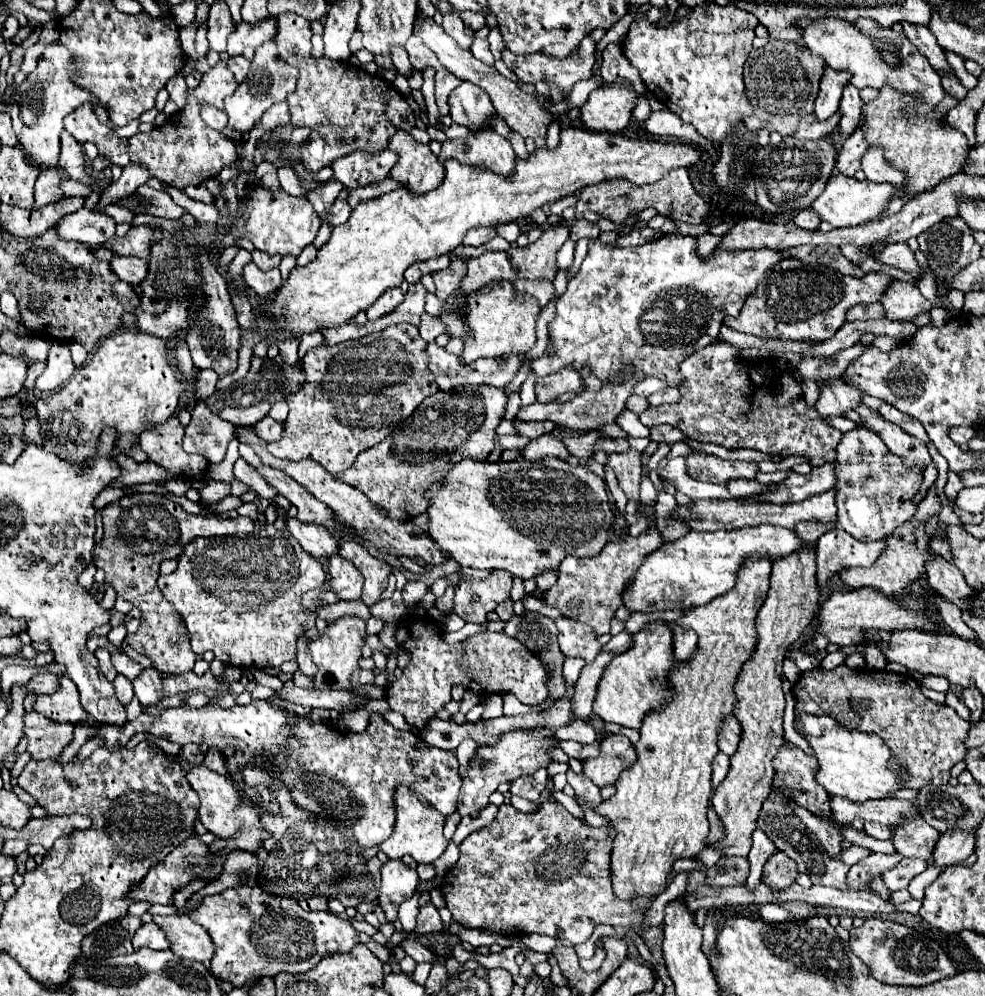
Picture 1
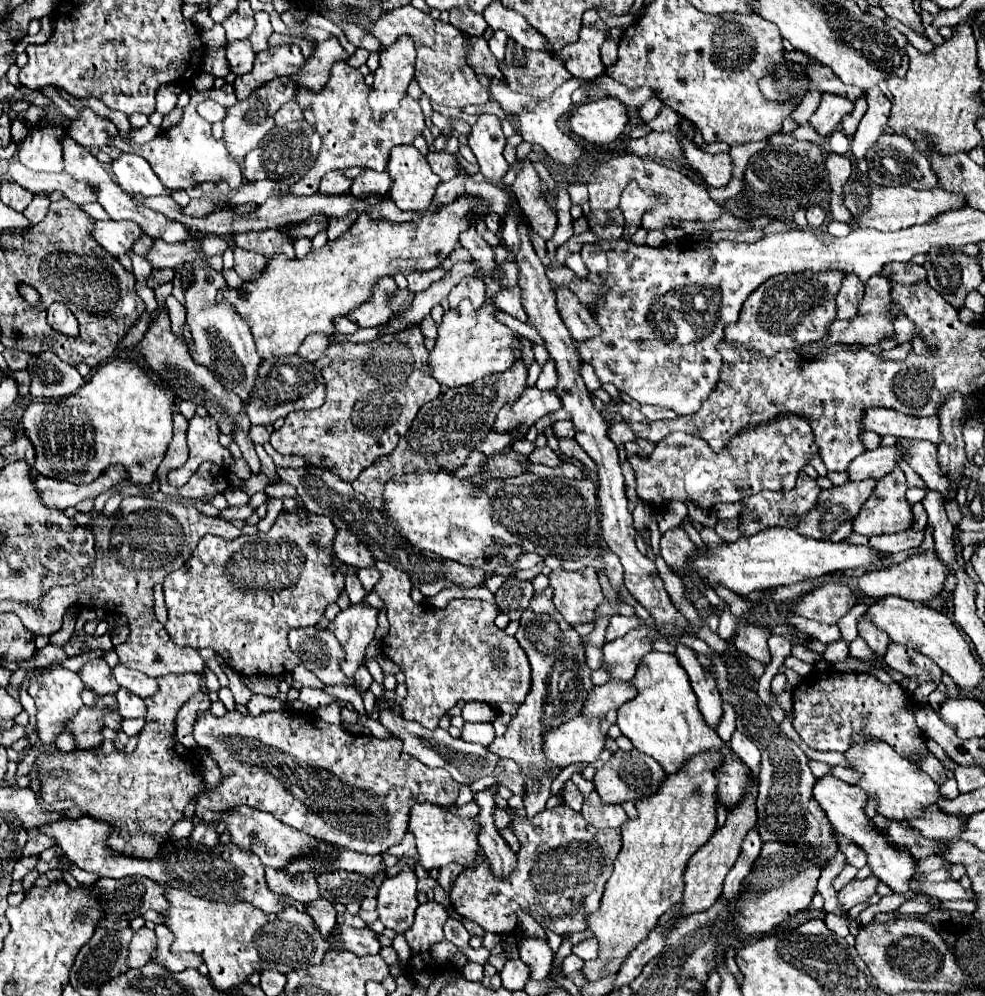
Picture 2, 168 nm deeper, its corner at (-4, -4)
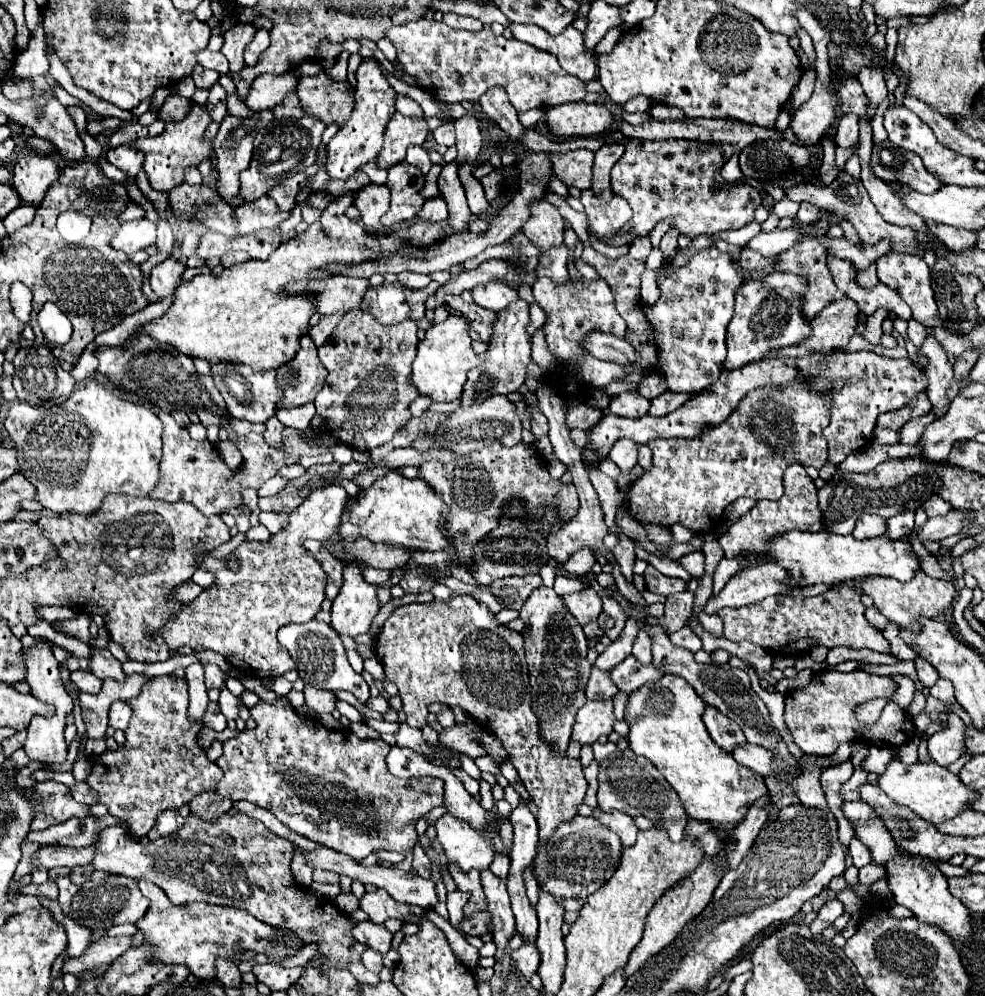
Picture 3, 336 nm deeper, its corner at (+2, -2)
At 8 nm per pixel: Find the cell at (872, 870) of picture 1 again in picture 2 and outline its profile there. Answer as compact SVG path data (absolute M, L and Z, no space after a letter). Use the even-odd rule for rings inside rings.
M870 875L866 879L852 879L840 893L838 893L838 901L842 905L844 911L850 911L854 905L858 903L866 903L868 897L872 897L876 893L876 885L880 881Z

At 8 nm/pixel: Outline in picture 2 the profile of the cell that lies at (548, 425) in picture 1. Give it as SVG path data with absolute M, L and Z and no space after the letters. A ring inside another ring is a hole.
M556 421L552 425L552 433L558 439L572 439L574 437L574 425L570 421Z

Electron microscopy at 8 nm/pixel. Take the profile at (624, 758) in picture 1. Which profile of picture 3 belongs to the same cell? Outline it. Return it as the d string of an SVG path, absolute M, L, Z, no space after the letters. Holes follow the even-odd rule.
M618 751L610 759L600 763L600 777L598 777L598 805L604 813L622 811L630 817L644 815L654 821L658 827L664 827L672 841L682 841L684 827L688 823L688 815L672 789L670 783L658 773L658 769L644 757L634 755L632 751ZM610 767L616 767L610 771Z

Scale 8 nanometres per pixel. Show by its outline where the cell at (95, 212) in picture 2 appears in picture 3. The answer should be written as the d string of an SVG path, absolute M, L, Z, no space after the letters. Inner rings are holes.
M128 203L124 215L118 215L118 221L134 221L134 219L142 219L144 217L144 209L138 203Z

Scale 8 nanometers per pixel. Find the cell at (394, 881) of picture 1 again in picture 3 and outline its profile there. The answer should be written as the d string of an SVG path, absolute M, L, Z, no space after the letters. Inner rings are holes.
M380 889L372 893L366 891L364 897L360 897L360 909L368 915L368 921L372 923L384 923L386 919L400 919L400 921L416 923L426 913L420 907L394 901L386 891L380 891Z

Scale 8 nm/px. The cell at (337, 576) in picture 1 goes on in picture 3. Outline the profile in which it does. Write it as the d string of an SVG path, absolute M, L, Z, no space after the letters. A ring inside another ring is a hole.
M368 567L368 569L364 569L364 577L366 577L370 583L380 585L380 583L390 581L392 573L390 573L390 571L384 571L384 569L374 569L374 567Z

